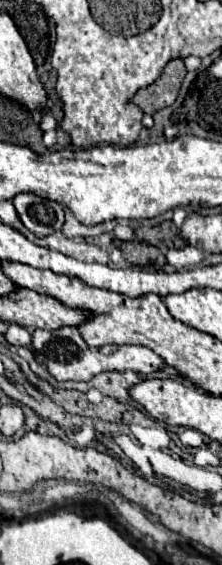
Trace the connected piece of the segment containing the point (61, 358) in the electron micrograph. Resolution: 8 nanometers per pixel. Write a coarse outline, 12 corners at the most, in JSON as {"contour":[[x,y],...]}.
{"contour":[[77,327],[35,329],[35,359],[57,381],[163,365],[139,345],[89,347]]}

